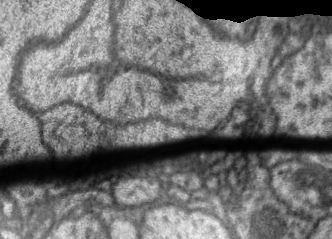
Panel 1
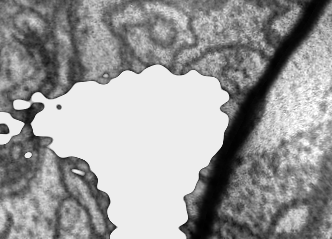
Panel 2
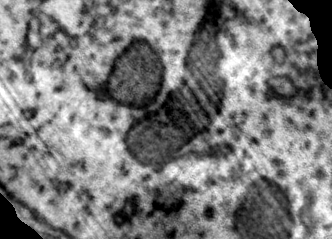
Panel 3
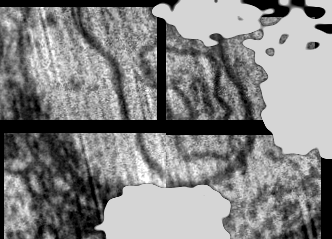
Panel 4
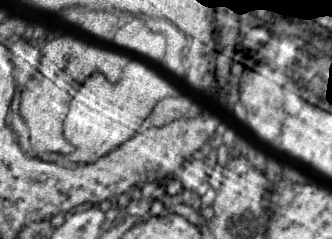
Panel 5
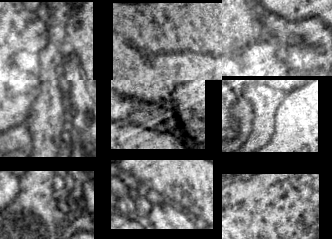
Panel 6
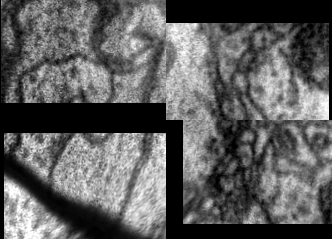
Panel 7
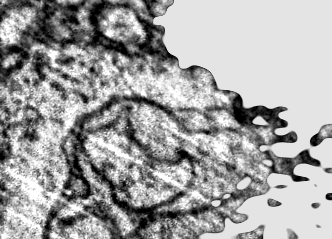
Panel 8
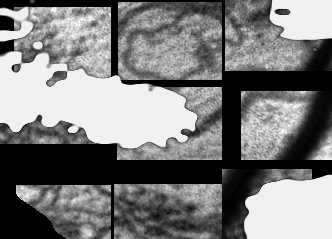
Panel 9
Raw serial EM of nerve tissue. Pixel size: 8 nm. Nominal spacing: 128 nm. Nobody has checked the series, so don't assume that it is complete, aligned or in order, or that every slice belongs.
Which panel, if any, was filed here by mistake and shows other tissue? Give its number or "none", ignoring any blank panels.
3

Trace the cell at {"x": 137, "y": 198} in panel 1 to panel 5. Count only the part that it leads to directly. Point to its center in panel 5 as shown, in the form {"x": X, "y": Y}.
{"x": 74, "y": 238}

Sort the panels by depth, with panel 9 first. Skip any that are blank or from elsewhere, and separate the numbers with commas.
9, 4, 7, 2, 5, 8, 6, 1

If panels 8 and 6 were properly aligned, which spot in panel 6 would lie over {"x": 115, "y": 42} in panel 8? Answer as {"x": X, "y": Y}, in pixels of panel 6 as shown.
{"x": 198, "y": 224}

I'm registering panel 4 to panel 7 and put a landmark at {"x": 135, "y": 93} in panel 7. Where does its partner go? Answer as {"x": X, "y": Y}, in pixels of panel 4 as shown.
{"x": 115, "y": 78}

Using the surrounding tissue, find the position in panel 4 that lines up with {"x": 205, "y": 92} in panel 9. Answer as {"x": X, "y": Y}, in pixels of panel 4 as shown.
{"x": 146, "y": 97}

